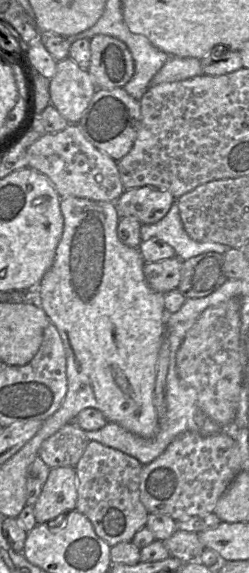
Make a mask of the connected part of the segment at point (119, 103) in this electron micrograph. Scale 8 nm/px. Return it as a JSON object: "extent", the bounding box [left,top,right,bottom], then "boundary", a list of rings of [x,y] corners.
{"extent":[77,88,140,162],"boundary":[[[115,88],[113,90],[97,89],[77,125],[88,141],[118,162],[132,149],[140,122],[140,101],[131,97],[123,88]]]}

